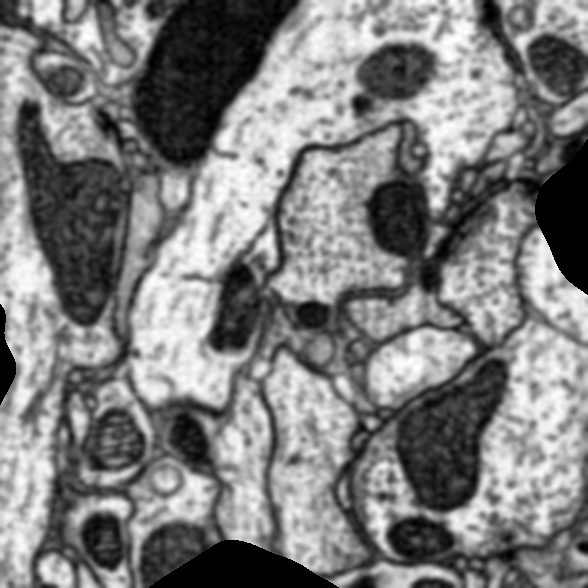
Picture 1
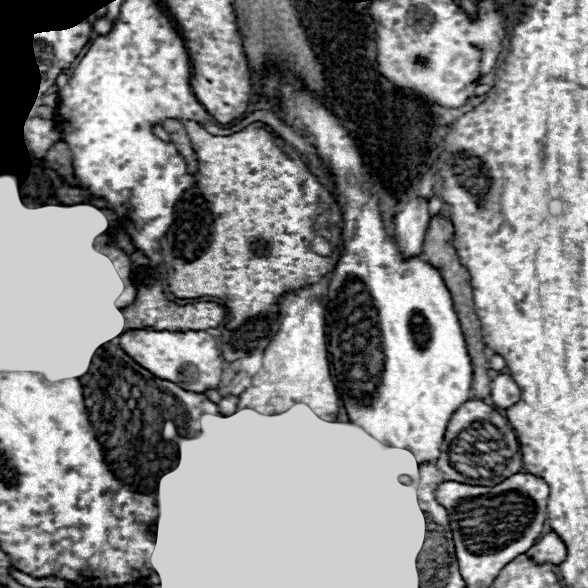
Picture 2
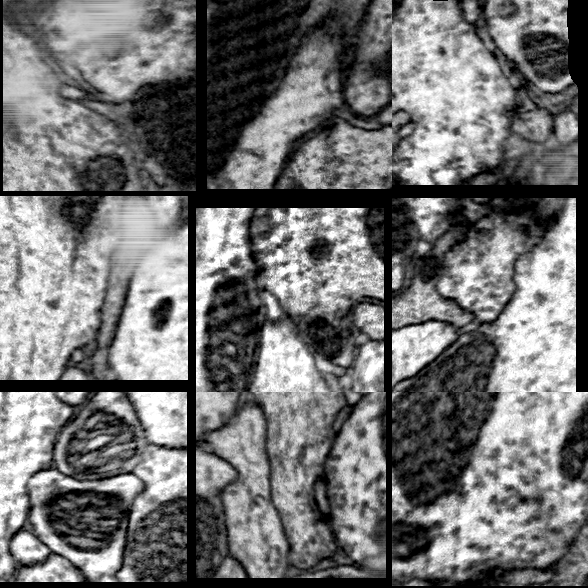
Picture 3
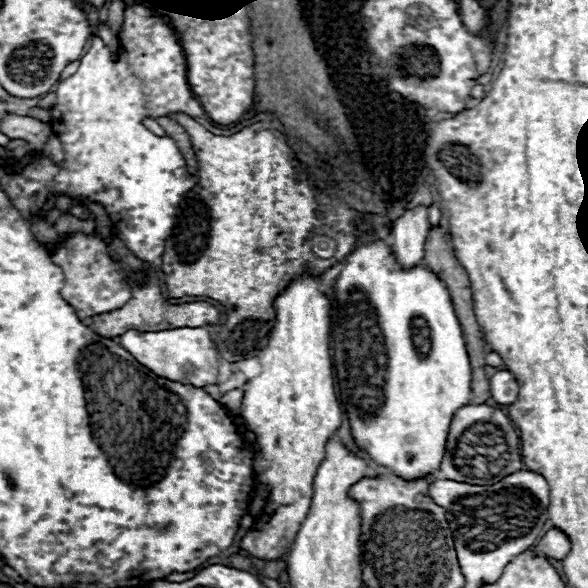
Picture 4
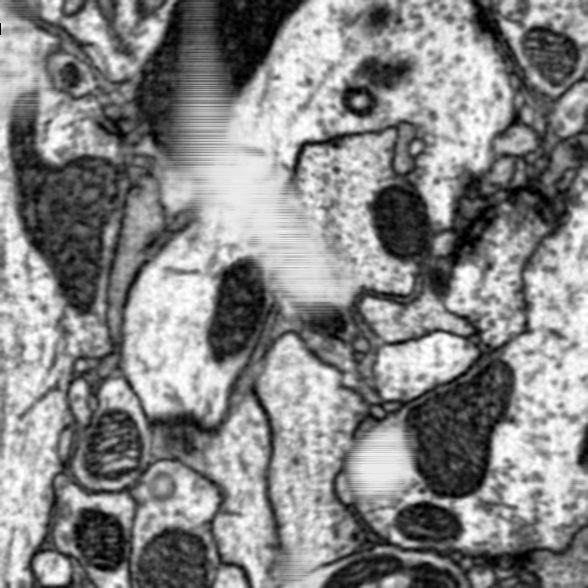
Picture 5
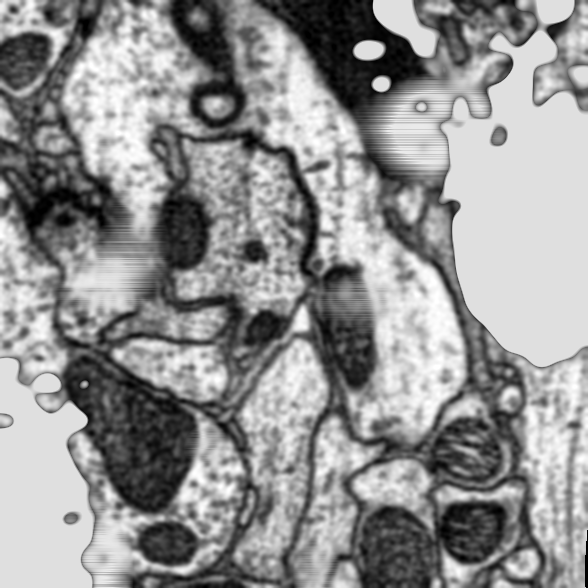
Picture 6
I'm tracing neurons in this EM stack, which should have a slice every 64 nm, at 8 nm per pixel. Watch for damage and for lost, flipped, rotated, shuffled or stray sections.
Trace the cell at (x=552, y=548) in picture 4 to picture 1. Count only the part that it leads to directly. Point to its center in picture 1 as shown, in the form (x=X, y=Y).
(x=53, y=569)

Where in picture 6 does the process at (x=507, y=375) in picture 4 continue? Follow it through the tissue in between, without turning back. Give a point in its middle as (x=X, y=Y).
(x=509, y=400)

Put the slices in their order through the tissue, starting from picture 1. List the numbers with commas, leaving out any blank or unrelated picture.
1, 5, 6, 3, 2, 4

